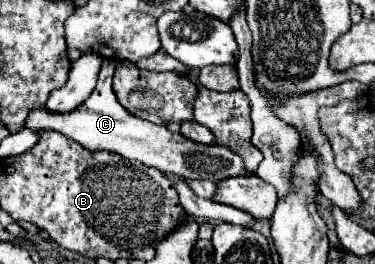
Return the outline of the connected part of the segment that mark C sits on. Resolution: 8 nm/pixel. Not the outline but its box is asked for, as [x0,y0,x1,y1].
[26,58,252,182]

